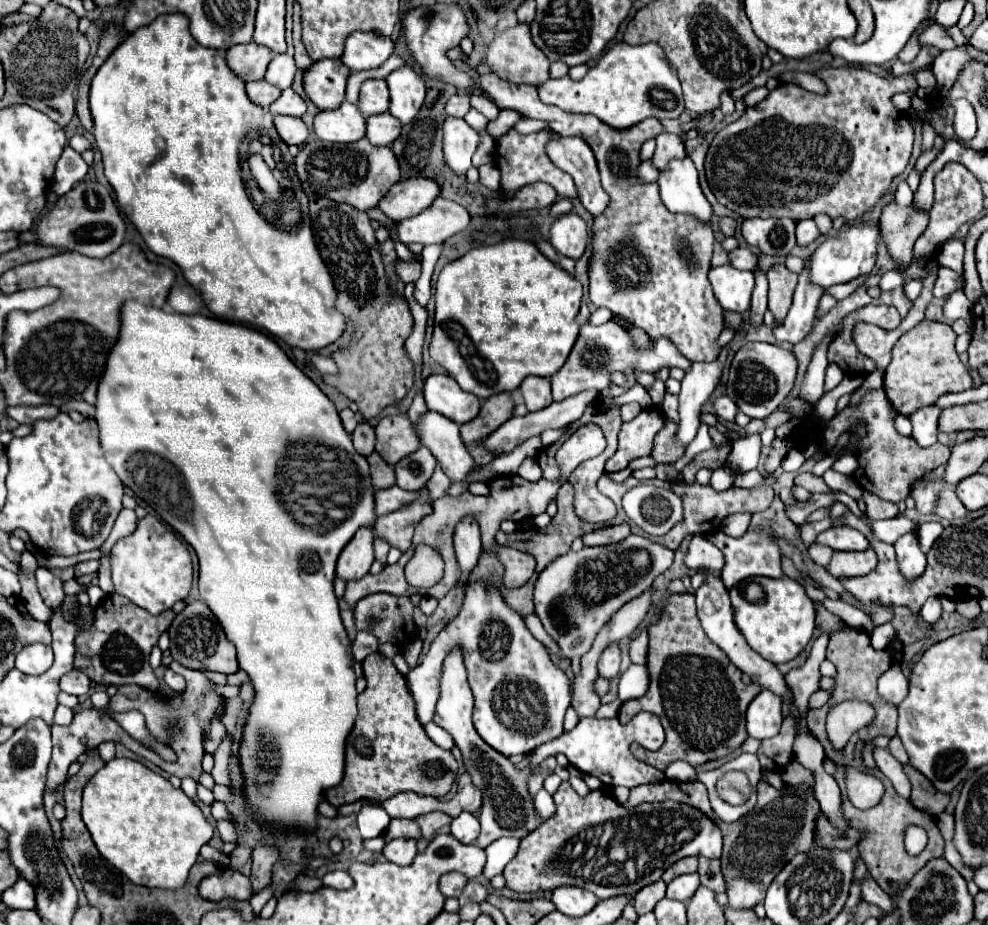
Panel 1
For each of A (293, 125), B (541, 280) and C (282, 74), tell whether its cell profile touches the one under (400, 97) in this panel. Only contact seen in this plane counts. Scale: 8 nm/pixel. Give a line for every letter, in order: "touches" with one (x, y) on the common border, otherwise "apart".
A: apart
B: apart
C: apart

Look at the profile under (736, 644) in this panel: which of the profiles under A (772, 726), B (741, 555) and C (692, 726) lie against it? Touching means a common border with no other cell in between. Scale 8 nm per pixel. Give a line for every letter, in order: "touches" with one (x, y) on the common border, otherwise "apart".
A: touches (774, 693)
B: touches (723, 582)
C: touches (711, 639)

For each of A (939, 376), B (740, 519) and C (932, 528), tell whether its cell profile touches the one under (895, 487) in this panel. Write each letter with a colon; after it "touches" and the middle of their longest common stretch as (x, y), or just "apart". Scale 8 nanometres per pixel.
A: touches (887, 397)
B: apart
C: apart

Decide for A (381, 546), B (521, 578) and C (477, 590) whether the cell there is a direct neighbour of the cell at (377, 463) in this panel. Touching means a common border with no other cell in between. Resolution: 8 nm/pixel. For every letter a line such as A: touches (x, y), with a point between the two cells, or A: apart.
A: apart
B: apart
C: apart

